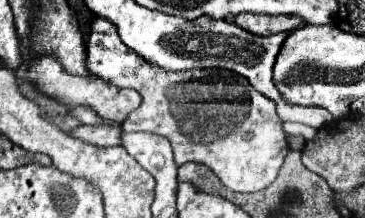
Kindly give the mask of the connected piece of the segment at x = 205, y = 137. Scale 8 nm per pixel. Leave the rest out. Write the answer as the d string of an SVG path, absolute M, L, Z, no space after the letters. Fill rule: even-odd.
M94 16L90 24L86 50L86 66L94 76L116 86L134 88L142 96L142 104L138 106L138 110L132 112L122 124L124 132L152 132L168 138L174 148L174 158L178 166L182 166L184 162L206 164L216 176L220 176L226 188L236 192L258 192L276 180L278 170L288 154L288 136L282 130L282 120L276 114L276 104L264 98L260 92L256 92L246 78L232 74L216 74L216 68L170 72L160 66L154 66L140 58L132 48L124 46L116 32L116 26L112 26L112 22L108 22L102 16ZM220 92L232 92L232 150L220 140Z

